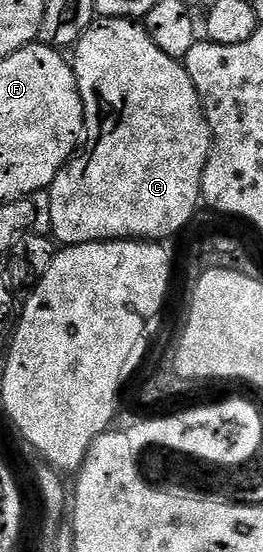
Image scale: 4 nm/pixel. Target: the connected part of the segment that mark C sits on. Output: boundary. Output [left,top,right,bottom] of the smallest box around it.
[46,17,211,247]

